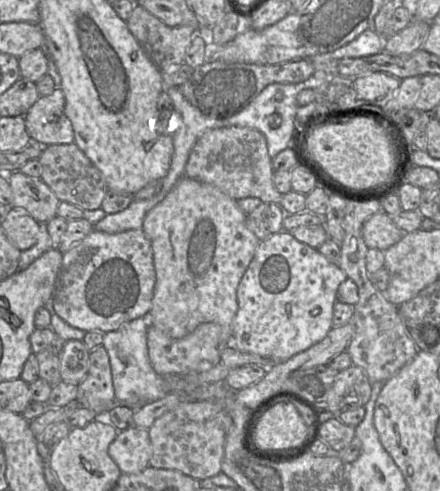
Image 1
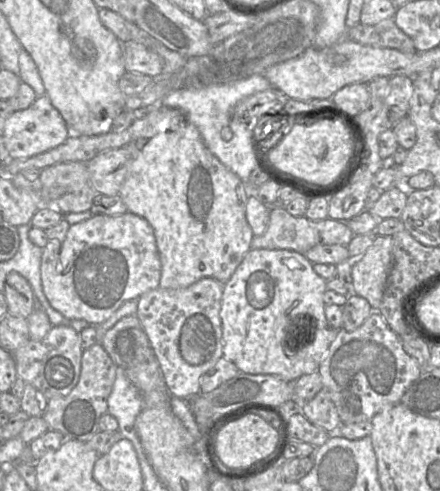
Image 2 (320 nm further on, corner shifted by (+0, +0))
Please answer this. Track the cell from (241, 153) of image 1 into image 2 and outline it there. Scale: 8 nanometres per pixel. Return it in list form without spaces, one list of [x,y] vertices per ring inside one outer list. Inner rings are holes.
[[[284,208],[270,211],[269,226],[262,236],[254,236],[251,249],[286,249],[305,254],[309,249],[318,244],[345,245],[353,239],[354,233],[346,222],[326,218],[312,221],[306,216],[294,217]]]

